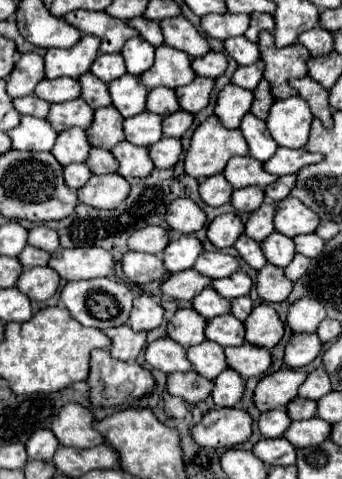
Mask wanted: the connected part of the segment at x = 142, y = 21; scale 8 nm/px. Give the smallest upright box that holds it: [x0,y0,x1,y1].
[126,16,164,46]

